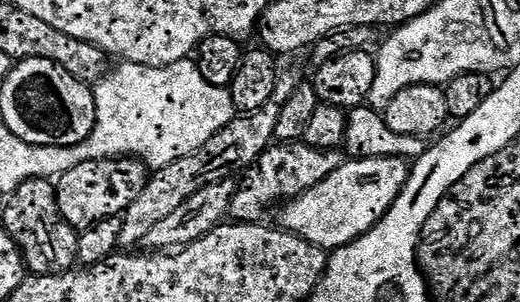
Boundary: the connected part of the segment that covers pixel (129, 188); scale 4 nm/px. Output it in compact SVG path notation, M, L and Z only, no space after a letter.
M133 157L80 163L80 167L72 167L72 171L57 178L58 209L72 228L81 231L98 221L125 213L140 191L144 191L147 180L146 166Z

